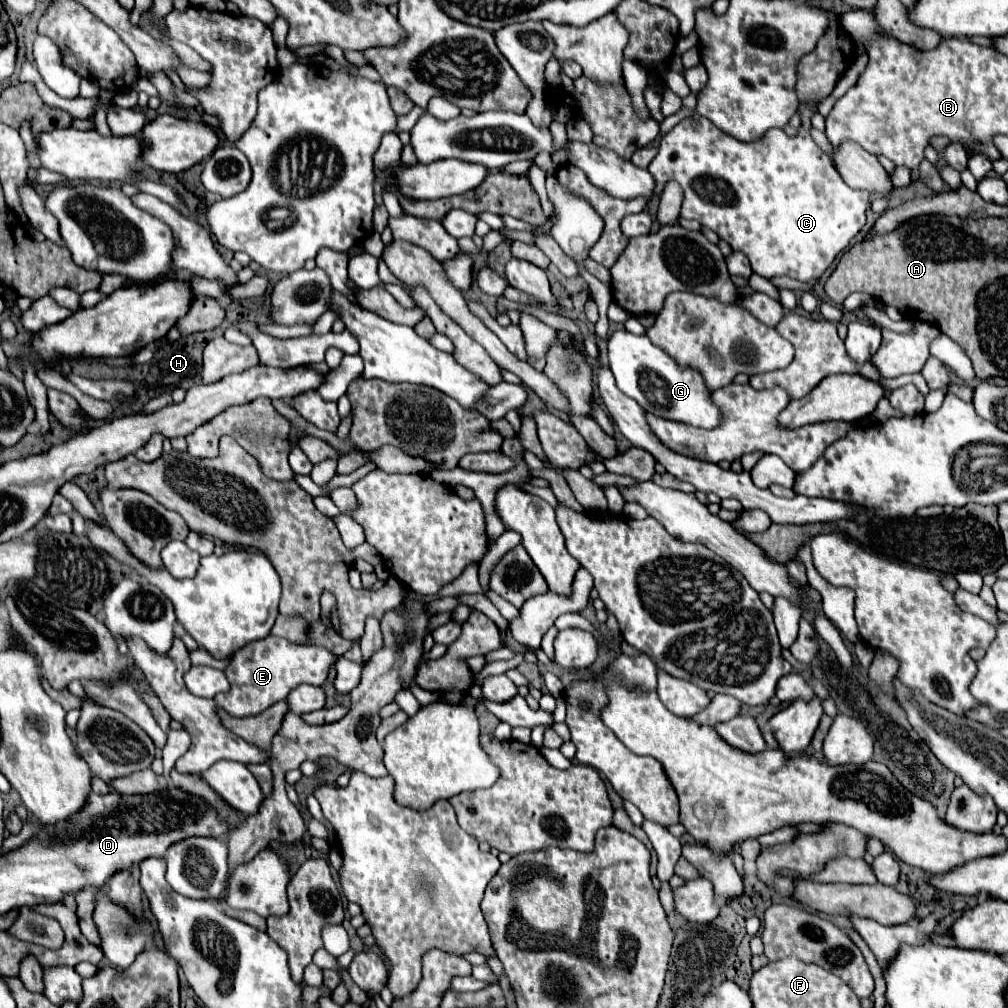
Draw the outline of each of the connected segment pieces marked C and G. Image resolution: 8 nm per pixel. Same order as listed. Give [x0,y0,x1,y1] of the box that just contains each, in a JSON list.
[[648,103,870,281],[608,329,720,429]]

